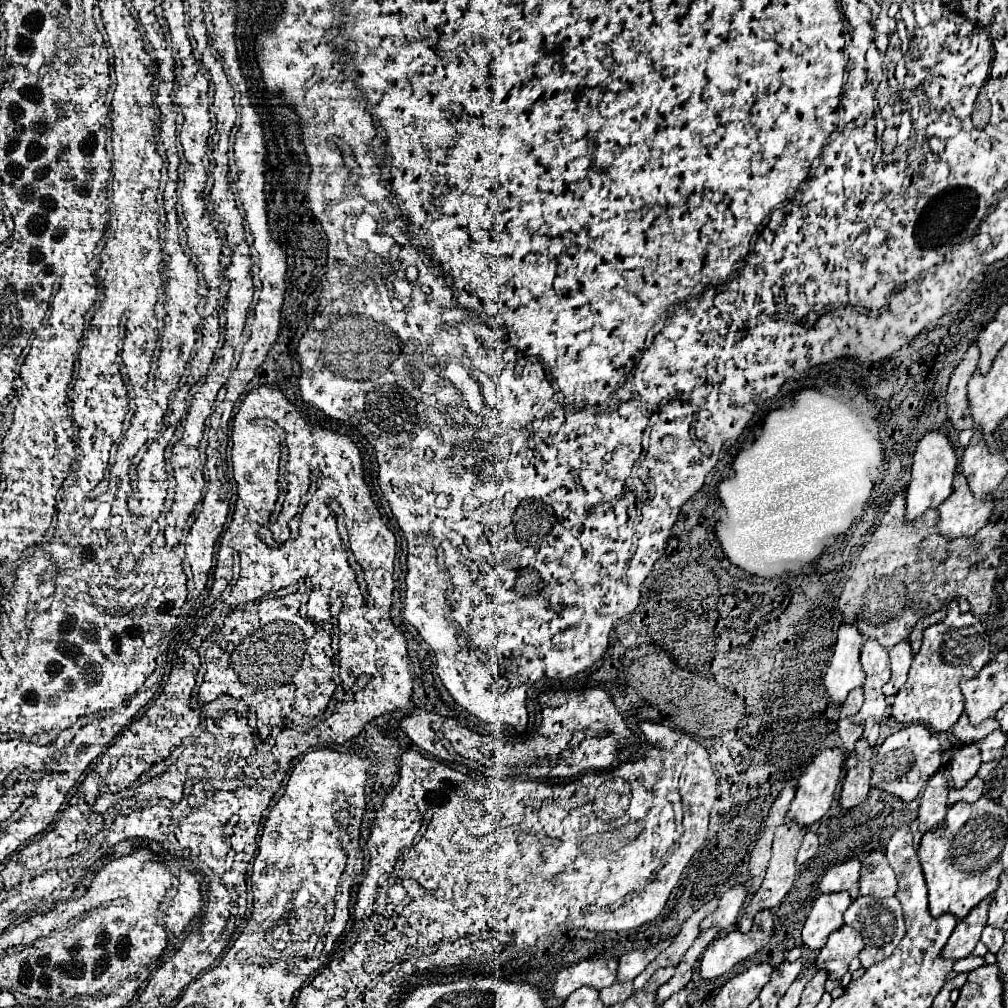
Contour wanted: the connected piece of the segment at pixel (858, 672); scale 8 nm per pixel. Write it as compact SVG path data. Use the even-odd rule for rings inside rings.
M842 625L834 643L834 655L828 663L824 675L826 699L832 703L844 703L848 693L864 683L864 671L860 667L860 649L862 635L856 625Z

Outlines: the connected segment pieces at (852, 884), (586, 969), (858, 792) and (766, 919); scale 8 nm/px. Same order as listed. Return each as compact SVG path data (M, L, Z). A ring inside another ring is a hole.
M852 859L840 865L834 865L826 871L822 881L818 883L820 893L840 893L848 891L852 899L858 897L858 877L860 877L860 861Z
M598 959L598 961L582 961L572 967L562 969L554 981L554 997L564 1001L572 991L588 985L594 989L604 989L614 983L616 977L616 959Z
M866 741L856 743L856 767L850 769L842 781L842 793L840 793L840 807L842 809L852 809L860 805L868 791L870 791L870 771L872 771L872 747Z
M760 911L754 917L754 925L750 933L742 935L740 931L730 931L708 945L706 953L700 959L698 975L702 979L716 979L724 975L736 963L760 951L770 941L772 931L774 931L774 925L772 925L770 911Z

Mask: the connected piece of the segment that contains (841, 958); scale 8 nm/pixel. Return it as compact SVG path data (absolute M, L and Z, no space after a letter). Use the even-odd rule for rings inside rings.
M844 925L838 931L830 933L826 945L818 951L816 967L826 969L830 979L842 979L842 975L848 971L850 959L856 957L862 951L862 947L865 947L865 943L861 933ZM844 935L848 935L848 937L844 937Z

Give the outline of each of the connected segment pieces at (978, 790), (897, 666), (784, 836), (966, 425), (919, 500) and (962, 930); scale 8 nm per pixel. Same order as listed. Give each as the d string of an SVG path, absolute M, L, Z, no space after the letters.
M974 777L964 789L960 789L960 791L950 791L948 797L950 797L952 801L948 801L948 803L950 803L950 805L956 803L956 801L974 803L974 801L978 801L978 799L982 797L982 787L984 787L984 781L978 779L978 777Z
M902 641L890 649L890 667L892 667L892 677L884 685L884 695L892 697L898 693L898 689L906 683L908 669L912 663L912 649L908 641Z
M790 823L778 827L772 843L772 857L766 869L766 877L760 885L760 889L754 893L752 901L746 907L744 921L752 919L760 909L770 909L780 905L784 895L790 891L794 879L796 879L796 867L794 867L794 857L796 851L802 843L806 829Z
M976 343L966 351L960 365L954 369L948 389L946 389L946 411L952 427L960 433L964 429L972 429L972 417L968 413L966 403L966 383L974 375L978 363L978 347Z
M938 431L926 433L914 453L912 481L906 489L906 515L904 515L906 523L918 519L928 509L936 509L942 501L946 501L952 495L954 471L956 471L956 453L954 453L954 447L948 441L948 437Z
M992 897L984 899L982 903L978 903L978 907L974 907L974 911L970 911L970 915L966 915L966 919L958 921L946 947L940 953L944 959L958 961L958 959L968 957L974 951L976 943L980 941L980 933L986 927L990 901L992 901Z

